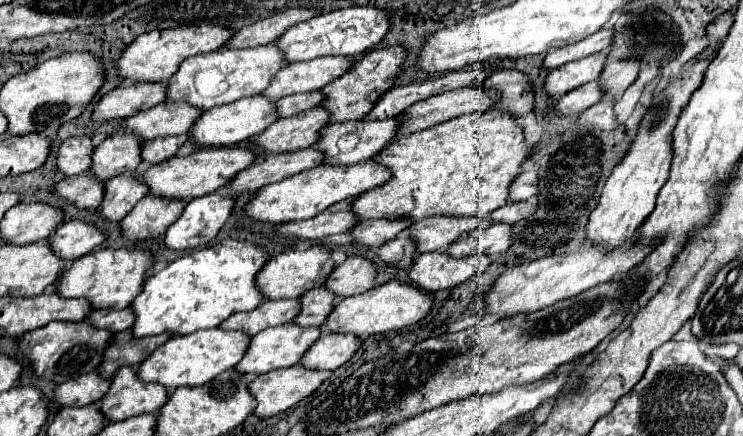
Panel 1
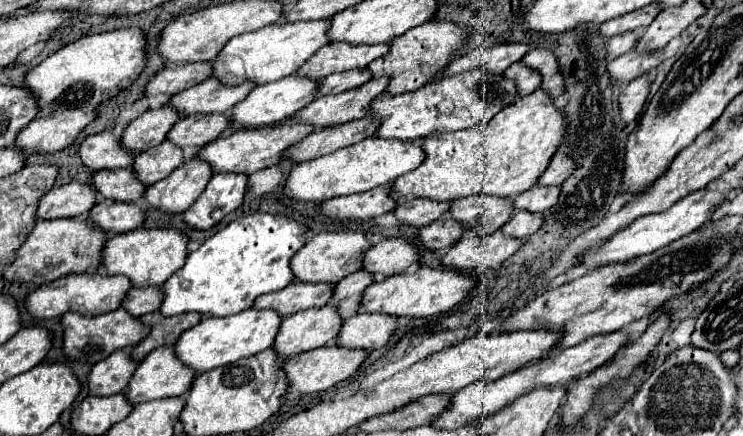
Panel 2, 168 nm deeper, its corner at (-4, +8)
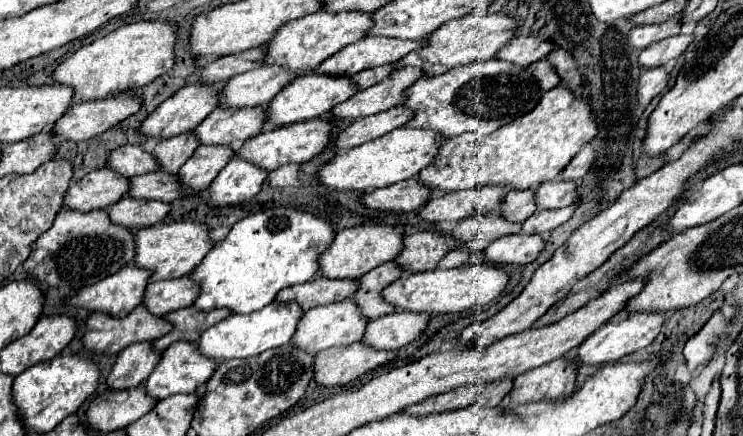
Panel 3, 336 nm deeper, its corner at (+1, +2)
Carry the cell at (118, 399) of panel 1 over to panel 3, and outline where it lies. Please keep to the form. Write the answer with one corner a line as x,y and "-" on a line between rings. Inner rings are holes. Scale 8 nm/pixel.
176,342
162,354
160,364
150,374
150,378
144,382
144,386
146,386
148,394
158,398
158,400
164,400
164,398
168,398
172,394
192,394
200,386
204,386
206,380
212,378
216,368
218,368
218,364
214,360
210,360
208,356
198,352
196,342

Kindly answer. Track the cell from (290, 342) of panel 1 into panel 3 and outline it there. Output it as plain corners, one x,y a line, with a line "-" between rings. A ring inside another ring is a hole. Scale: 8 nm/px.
348,298
348,300
342,300
342,302
316,306
316,308
308,310
298,324
294,344
298,348
312,352
312,354
318,354
320,350
326,350
326,348
332,348
332,346
348,346
348,344
354,344
354,342
362,342
366,326
368,326
368,318
362,314
358,304
352,298

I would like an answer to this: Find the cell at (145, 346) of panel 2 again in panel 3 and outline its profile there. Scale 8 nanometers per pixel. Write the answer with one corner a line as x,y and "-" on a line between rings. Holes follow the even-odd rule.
194,306
170,312
166,316
166,320
174,324
174,330
170,334
158,338
154,342
154,348
158,352
164,352
172,342
178,342
178,340
192,340
192,342
196,342
204,330
208,330
210,326
218,324
220,320
224,320
228,314
232,314
230,308
216,308
216,310
204,312
204,310
198,310

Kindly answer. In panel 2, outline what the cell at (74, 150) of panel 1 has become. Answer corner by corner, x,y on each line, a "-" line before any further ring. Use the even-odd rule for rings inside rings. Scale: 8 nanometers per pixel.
99,132
87,136
79,146
79,156
89,170
101,168
127,168
133,164
133,154
119,146
119,138
113,132

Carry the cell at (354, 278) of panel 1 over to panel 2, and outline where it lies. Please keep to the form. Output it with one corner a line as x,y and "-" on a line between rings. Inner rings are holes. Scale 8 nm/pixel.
387,238
365,252
361,268
373,274
375,278
387,278
393,274
401,274
417,260
419,254
413,242
403,238

